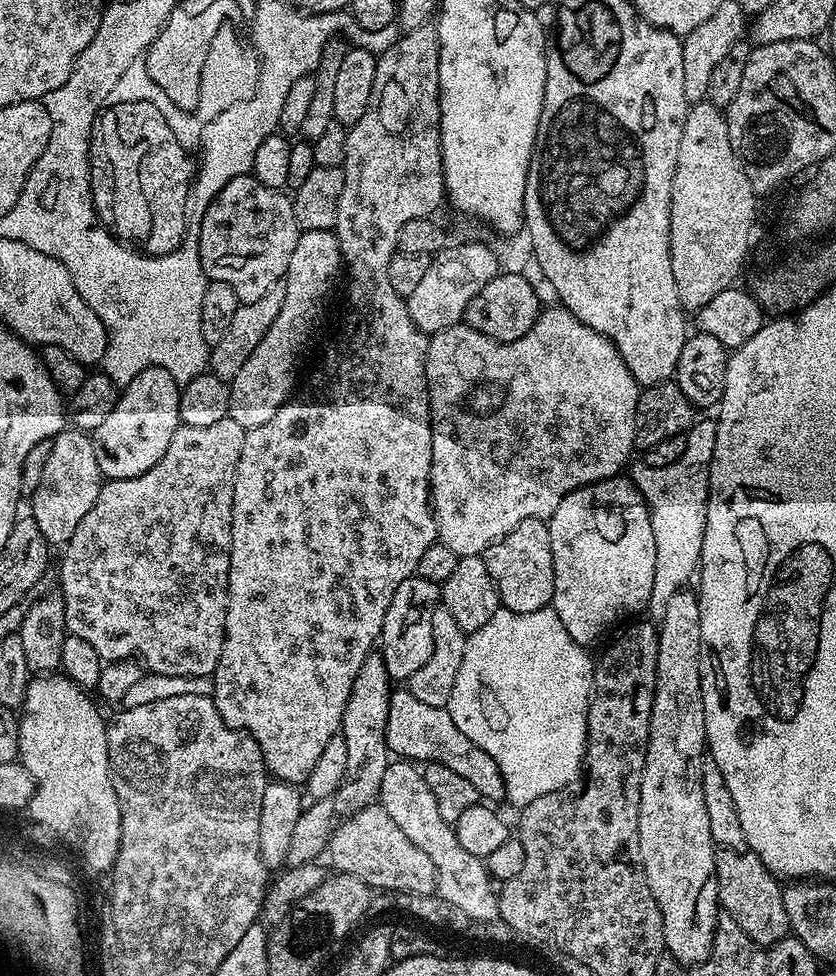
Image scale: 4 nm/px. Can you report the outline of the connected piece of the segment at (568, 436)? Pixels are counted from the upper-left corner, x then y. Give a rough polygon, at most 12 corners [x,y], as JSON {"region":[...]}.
{"region":[[563,306],[428,341],[439,543],[617,475],[641,385]]}

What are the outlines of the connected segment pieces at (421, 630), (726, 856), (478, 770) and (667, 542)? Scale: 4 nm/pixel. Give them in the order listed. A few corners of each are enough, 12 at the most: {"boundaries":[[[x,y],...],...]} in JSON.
{"boundaries":[[[403,580],[380,632],[386,670],[406,682],[434,650],[441,585]],[[721,851],[714,888],[752,943],[789,935],[781,881],[755,852]],[[391,693],[387,746],[450,766],[485,801],[505,799],[494,758],[447,708]],[[708,418],[682,458],[639,485],[652,513],[663,616],[700,566],[708,509]]]}

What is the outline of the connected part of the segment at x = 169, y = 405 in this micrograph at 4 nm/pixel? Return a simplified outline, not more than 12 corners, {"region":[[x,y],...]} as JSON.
{"region":[[167,368],[123,385],[94,440],[108,480],[141,476],[182,423]]}

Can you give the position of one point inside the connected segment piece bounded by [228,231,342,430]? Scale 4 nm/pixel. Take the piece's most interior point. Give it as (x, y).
(263, 385)

